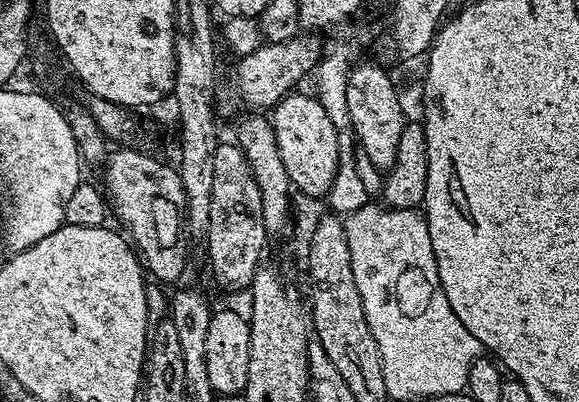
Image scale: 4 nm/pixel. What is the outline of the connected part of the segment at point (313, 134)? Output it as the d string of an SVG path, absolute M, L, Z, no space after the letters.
M291 91L274 106L269 123L274 128L276 147L280 147L280 159L284 159L284 171L288 171L288 179L295 190L298 189L306 197L325 198L333 187L333 179L337 173L337 129L332 125L328 112L321 106L317 96Z

